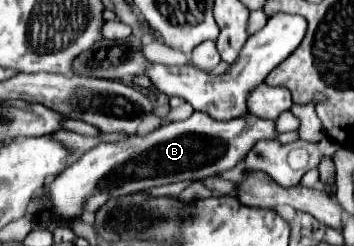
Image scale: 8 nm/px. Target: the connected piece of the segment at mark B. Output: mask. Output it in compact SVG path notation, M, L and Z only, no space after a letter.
M196 111L184 121L164 123L146 135L124 137L114 143L102 141L52 181L48 209L58 217L72 219L80 217L84 211L94 213L110 197L122 197L176 181L218 175L236 167L256 141L272 139L274 135L274 121L254 115L230 121L214 121L210 115Z

